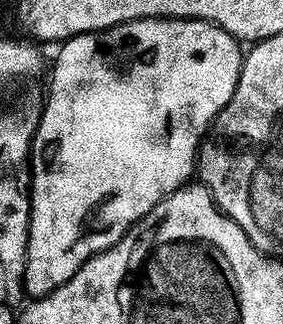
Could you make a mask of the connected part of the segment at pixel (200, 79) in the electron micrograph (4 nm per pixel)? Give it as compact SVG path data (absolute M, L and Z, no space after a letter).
M136 19L111 27L108 31L76 35L64 40L57 49L53 76L49 79L49 100L46 101L45 108L40 108L37 132L33 134L31 148L29 253L25 263L23 288L26 296L33 295L29 297L46 295L63 285L93 255L114 247L143 216L155 209L159 201L167 198L172 191L180 191L190 182L199 148L212 128L213 120L235 93L243 58L242 44L232 39L223 28L216 27L205 19Z

